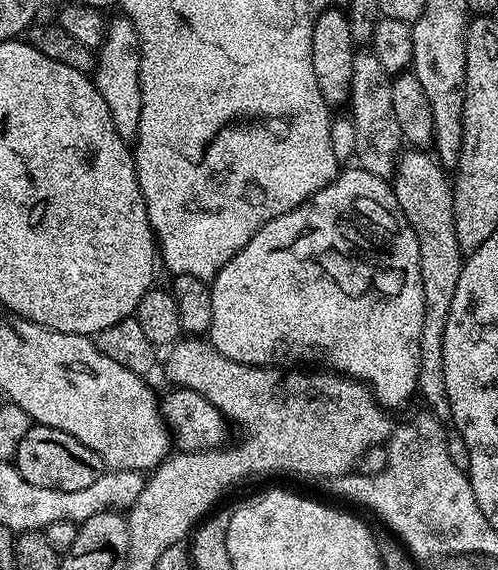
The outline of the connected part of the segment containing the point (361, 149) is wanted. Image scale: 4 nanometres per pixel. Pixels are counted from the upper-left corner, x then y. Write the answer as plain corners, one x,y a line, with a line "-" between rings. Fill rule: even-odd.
355,52
352,59
352,83
348,102
348,111
356,127
354,157
361,168
367,169
372,175
387,179
393,178
399,156
404,149
400,123
396,123
396,115
392,108
391,80
391,74
386,73
384,67
380,67
374,53

